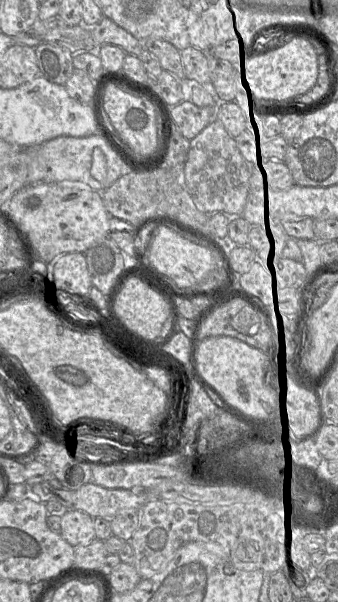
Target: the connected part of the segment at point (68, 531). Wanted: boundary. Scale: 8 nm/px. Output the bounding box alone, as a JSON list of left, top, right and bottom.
[61,509,95,547]

